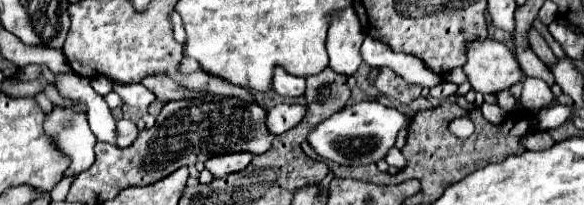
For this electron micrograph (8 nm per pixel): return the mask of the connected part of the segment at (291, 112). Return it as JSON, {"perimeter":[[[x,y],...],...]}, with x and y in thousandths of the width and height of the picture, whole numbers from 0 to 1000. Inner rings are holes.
{"perimeter":[[[474,507],[457,546],[457,624],[464,654],[478,663],[481,644],[502,624],[509,595],[515,595],[522,556],[522,517],[512,507]]]}

